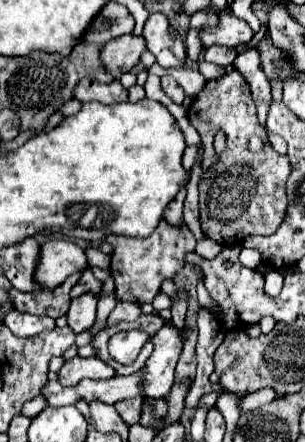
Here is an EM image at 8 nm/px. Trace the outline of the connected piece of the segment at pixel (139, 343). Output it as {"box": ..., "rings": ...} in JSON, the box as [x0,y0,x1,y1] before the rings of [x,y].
{"box":[109,329,147,365],"rings":[[[140,329],[119,331],[111,337],[109,353],[115,361],[119,361],[123,365],[130,365],[135,361],[137,353],[141,351],[145,341],[147,341],[147,333]]]}

